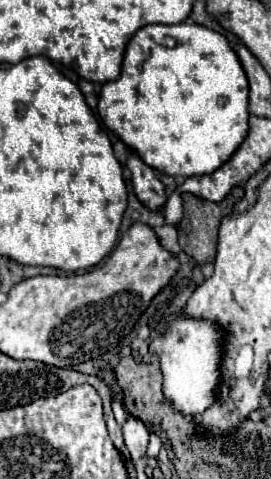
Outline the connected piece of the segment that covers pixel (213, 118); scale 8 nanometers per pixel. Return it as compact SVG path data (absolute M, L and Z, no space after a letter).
M145 25L131 39L121 77L101 89L97 111L103 123L153 169L165 175L207 175L221 167L249 131L249 83L229 41L203 25Z

